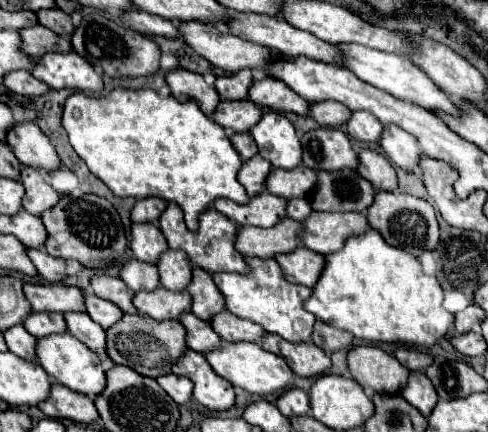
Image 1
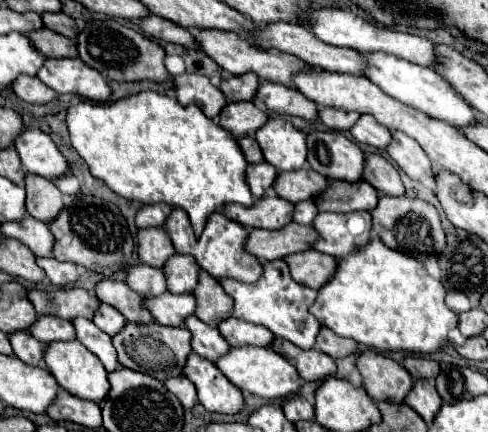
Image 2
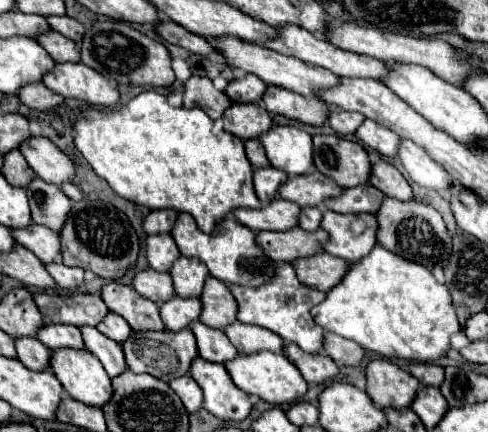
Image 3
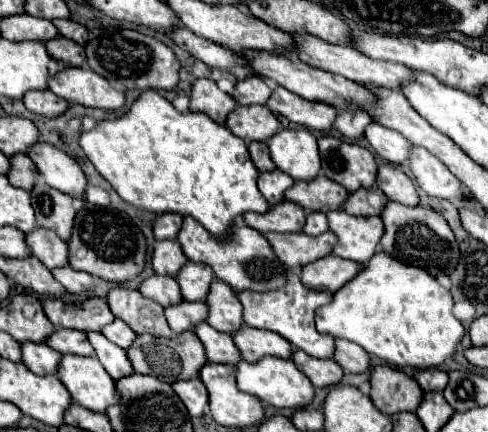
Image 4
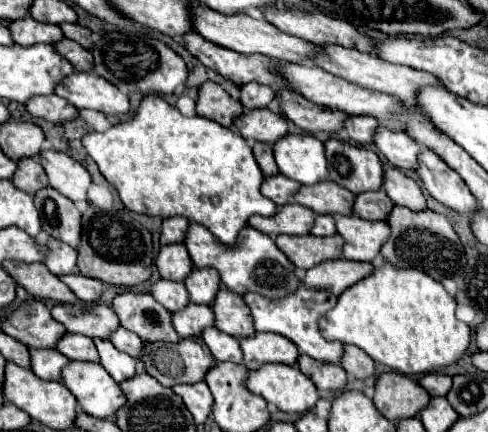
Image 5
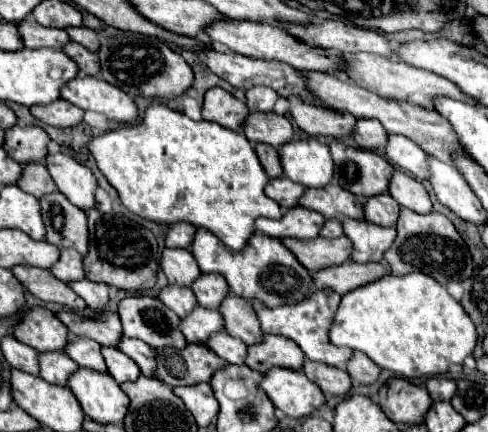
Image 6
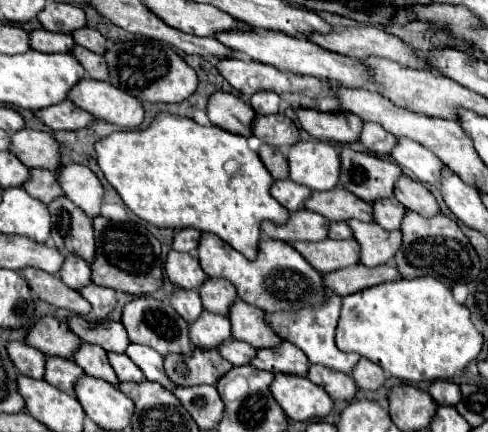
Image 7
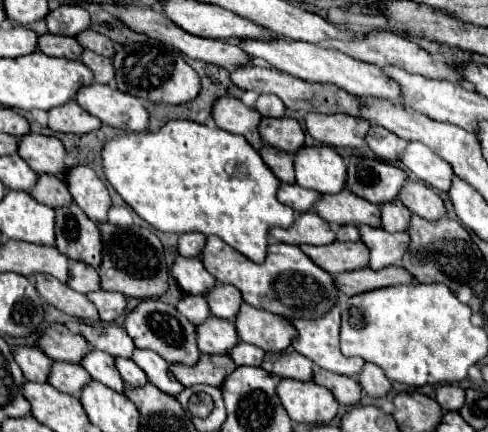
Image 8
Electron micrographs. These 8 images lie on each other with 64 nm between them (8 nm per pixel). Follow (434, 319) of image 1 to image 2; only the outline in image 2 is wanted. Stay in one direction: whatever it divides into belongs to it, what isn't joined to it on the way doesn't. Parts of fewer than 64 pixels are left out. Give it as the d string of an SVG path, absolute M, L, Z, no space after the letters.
M372 236L362 248L350 252L346 258L338 258L334 276L324 284L324 288L318 290L316 304L312 304L310 312L318 318L320 324L332 328L336 334L354 338L368 348L400 350L424 356L436 352L446 340L448 330L458 326L458 316L444 304L444 296L446 290L442 282L428 276L416 258L386 248L378 236Z

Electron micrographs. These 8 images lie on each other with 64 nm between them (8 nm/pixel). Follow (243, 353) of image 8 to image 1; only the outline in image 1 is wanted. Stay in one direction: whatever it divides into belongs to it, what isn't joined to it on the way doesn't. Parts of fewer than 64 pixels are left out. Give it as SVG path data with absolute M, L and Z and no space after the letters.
M182 312L180 322L186 328L186 346L196 352L208 352L220 346L220 336L212 330L212 326L192 312Z

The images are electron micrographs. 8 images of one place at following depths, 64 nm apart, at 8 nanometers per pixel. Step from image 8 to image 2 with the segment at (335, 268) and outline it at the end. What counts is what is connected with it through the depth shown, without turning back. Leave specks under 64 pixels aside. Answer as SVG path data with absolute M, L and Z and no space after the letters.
M292 222L284 228L278 228L276 232L264 232L264 230L250 230L248 240L244 244L246 252L252 252L252 256L258 256L260 260L276 260L286 258L292 252L310 250L312 242L316 240L316 232L310 226Z

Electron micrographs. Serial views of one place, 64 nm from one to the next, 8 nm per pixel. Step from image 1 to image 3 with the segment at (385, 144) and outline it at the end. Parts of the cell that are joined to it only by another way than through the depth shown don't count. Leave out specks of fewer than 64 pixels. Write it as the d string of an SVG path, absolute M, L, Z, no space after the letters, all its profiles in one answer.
M404 138L400 140L400 148L398 148L396 158L406 168L412 182L426 186L426 188L432 188L438 194L446 194L450 190L452 178L448 176L448 172L444 172L444 168L440 164L436 164L424 152L424 148L414 144L412 140L404 140Z

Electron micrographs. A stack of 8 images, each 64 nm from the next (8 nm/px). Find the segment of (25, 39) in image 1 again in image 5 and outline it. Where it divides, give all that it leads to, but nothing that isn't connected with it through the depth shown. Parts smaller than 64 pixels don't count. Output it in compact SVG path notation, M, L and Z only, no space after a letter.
M64 38L60 40L60 44L54 46L56 52L60 52L60 56L64 56L76 70L82 70L82 72L90 72L92 70L92 54L82 48L80 44Z

